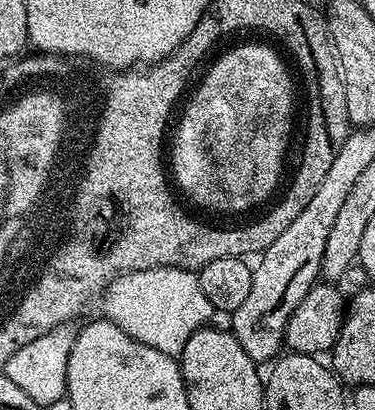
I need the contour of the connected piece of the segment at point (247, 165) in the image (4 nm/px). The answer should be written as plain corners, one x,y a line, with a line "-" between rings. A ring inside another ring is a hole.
253,42
223,53
210,66
184,108
173,136
173,144
169,146
169,170
174,185
185,198
195,196
199,204
203,202
252,211
271,196
269,166
290,151
289,135
293,132
290,118
293,112
293,80
284,76
282,53
274,48
-
247,192
249,200
241,202
245,200
241,196

